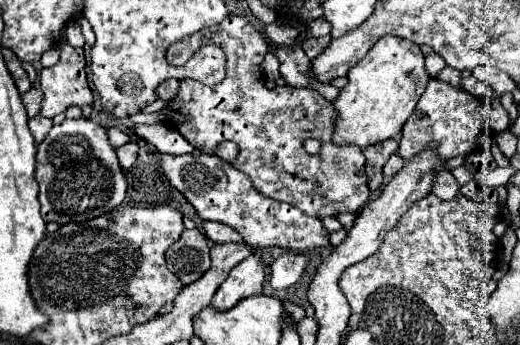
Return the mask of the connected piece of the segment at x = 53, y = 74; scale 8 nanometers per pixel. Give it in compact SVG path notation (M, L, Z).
M61 41L61 57L57 61L57 65L53 67L45 67L39 75L39 87L45 93L43 103L41 103L41 115L53 119L59 113L65 113L67 107L77 105L77 107L85 107L85 105L93 105L93 93L87 85L85 79L85 55L81 47L71 47L69 43Z

